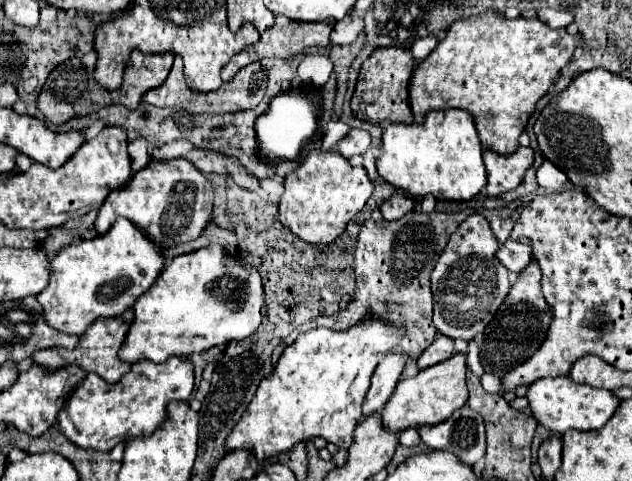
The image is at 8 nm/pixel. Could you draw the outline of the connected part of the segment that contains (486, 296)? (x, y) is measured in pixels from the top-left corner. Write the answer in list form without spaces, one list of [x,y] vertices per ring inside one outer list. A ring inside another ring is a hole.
[[[470,214],[450,236],[432,270],[434,326],[440,334],[470,342],[490,324],[510,290],[510,272],[496,260],[498,248],[500,242],[482,214]]]

